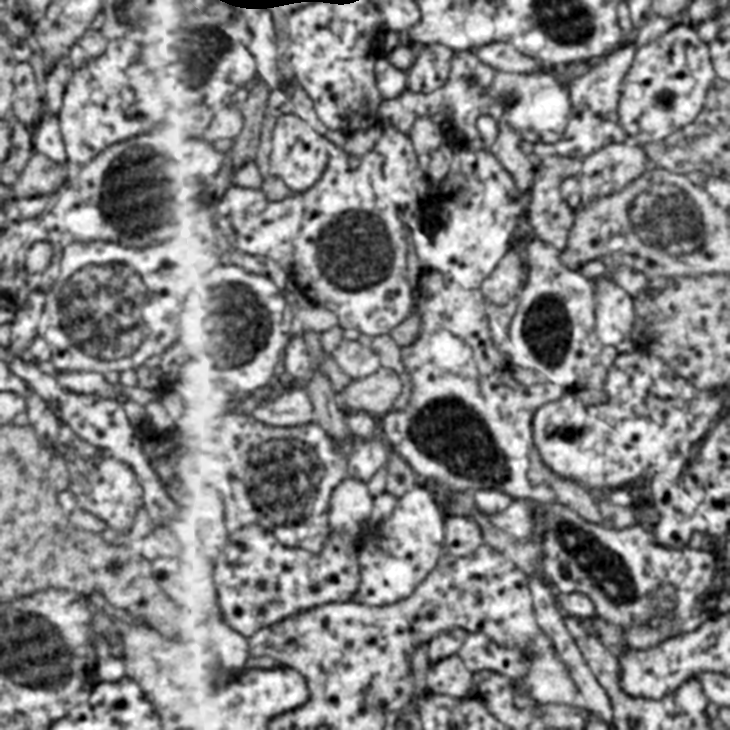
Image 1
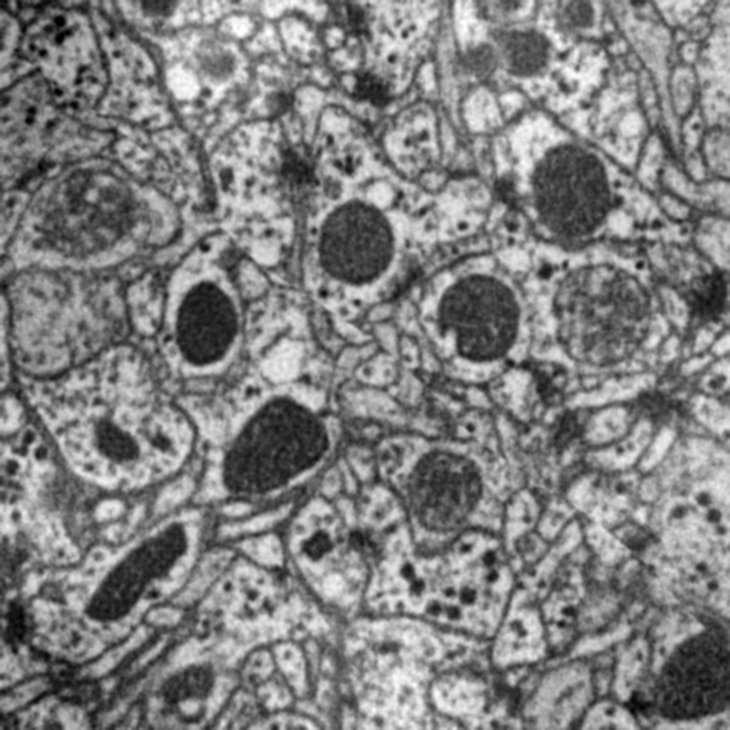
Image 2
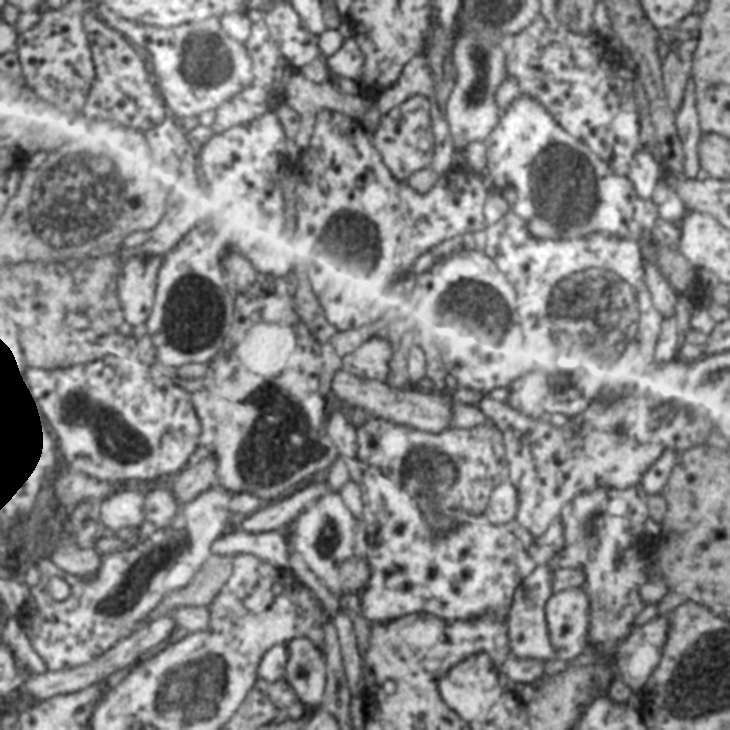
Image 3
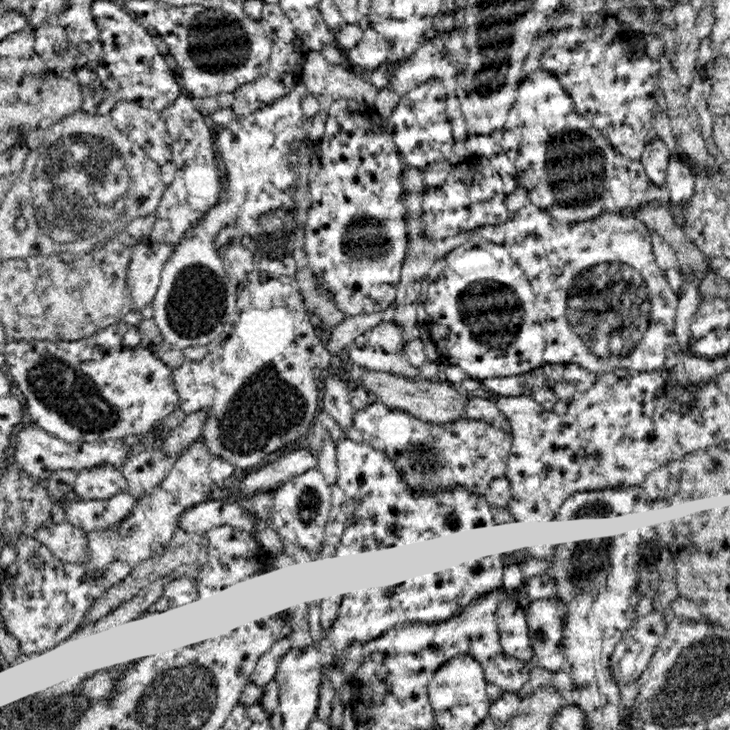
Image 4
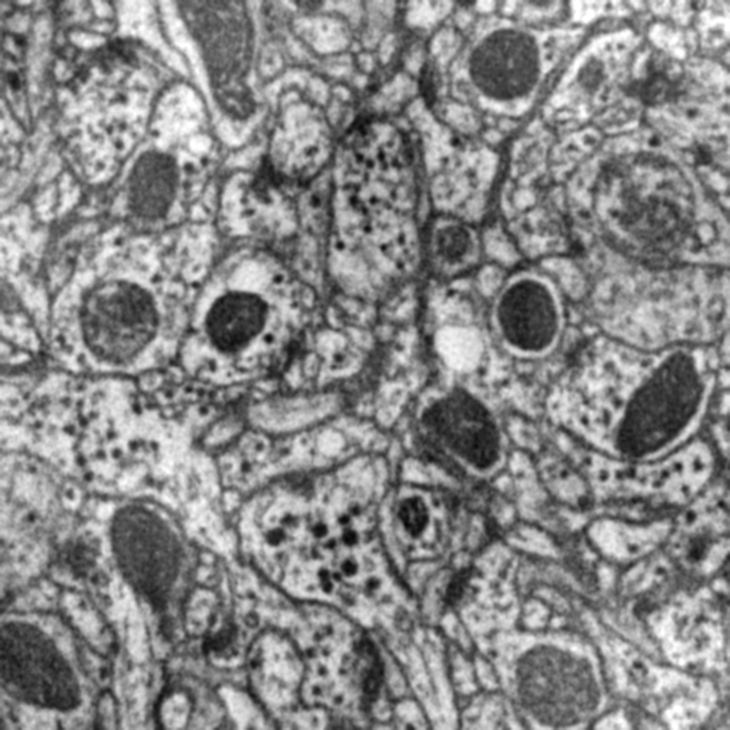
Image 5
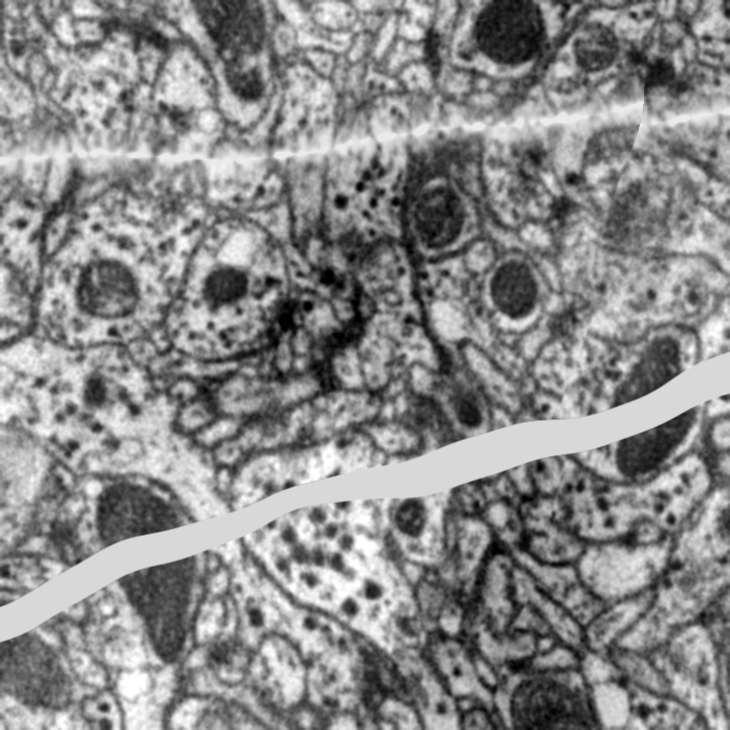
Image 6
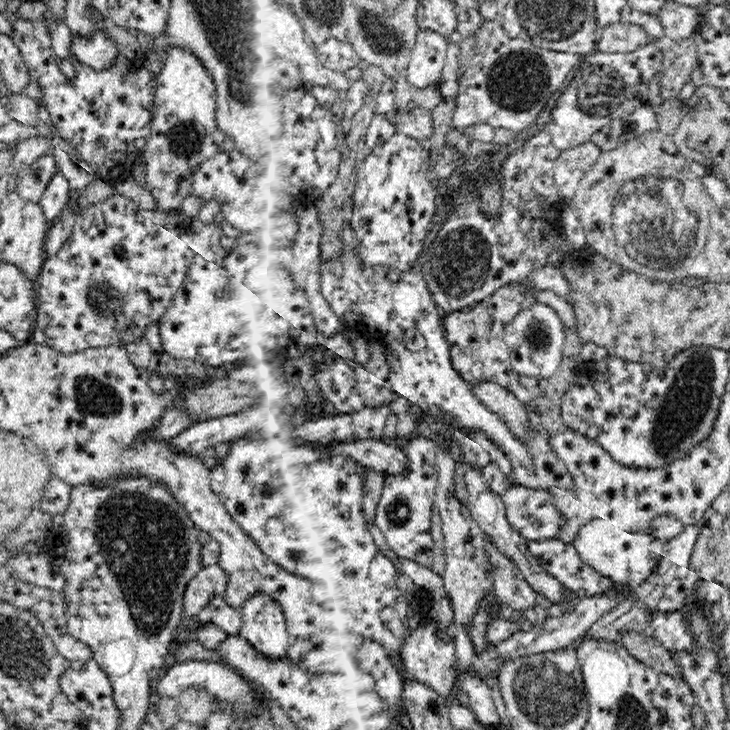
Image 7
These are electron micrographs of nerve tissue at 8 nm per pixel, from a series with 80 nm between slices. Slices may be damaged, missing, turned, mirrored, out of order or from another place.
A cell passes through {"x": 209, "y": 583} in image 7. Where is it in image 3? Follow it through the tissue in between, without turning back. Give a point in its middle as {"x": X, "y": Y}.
{"x": 568, "y": 611}

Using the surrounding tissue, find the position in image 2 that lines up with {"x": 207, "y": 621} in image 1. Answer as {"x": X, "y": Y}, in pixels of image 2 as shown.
{"x": 519, "y": 633}

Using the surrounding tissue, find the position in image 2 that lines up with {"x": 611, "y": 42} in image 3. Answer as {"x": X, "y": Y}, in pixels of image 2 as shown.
{"x": 619, "y": 40}

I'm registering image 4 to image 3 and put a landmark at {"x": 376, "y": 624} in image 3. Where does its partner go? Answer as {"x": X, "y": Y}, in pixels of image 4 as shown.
{"x": 361, "y": 633}

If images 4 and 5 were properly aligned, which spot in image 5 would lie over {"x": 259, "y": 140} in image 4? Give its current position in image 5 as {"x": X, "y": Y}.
{"x": 465, "y": 161}

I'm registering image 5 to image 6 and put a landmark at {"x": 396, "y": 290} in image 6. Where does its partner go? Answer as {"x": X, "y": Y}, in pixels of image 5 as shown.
{"x": 406, "y": 315}

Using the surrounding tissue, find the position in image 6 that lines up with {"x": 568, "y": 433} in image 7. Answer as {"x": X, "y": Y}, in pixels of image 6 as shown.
{"x": 543, "y": 386}

